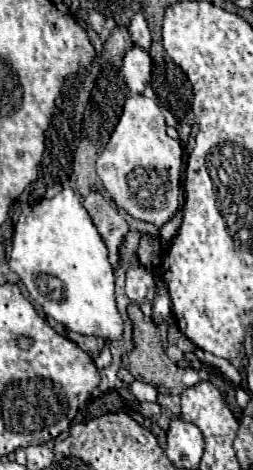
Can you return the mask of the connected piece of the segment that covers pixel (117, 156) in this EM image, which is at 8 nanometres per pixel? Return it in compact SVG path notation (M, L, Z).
M142 94L132 96L124 104L120 122L116 124L110 142L98 156L96 172L116 202L132 218L150 222L162 228L178 212L182 146L166 134L166 122L158 104Z

